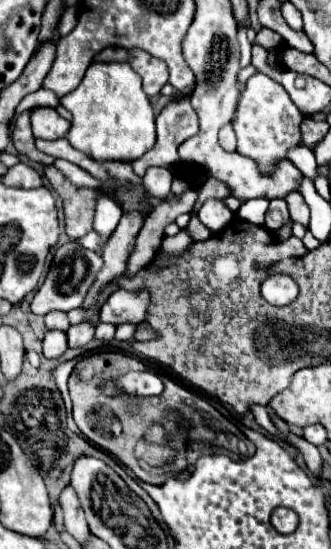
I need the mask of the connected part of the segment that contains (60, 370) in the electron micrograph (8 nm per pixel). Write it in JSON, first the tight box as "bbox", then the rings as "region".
{"bbox":[50,356,80,434],"region":[[[76,356],[76,358],[72,358],[72,360],[66,360],[66,362],[60,362],[60,364],[58,364],[56,368],[52,368],[52,372],[50,372],[50,376],[52,376],[52,380],[56,382],[62,398],[64,398],[64,404],[66,404],[68,428],[70,428],[72,432],[76,432],[76,434],[80,434],[80,430],[78,430],[78,426],[76,426],[74,420],[72,420],[72,400],[70,400],[70,392],[68,392],[66,382],[68,382],[68,376],[70,376],[70,372],[72,372],[72,368],[76,366],[78,360],[80,360],[80,356]]]}

